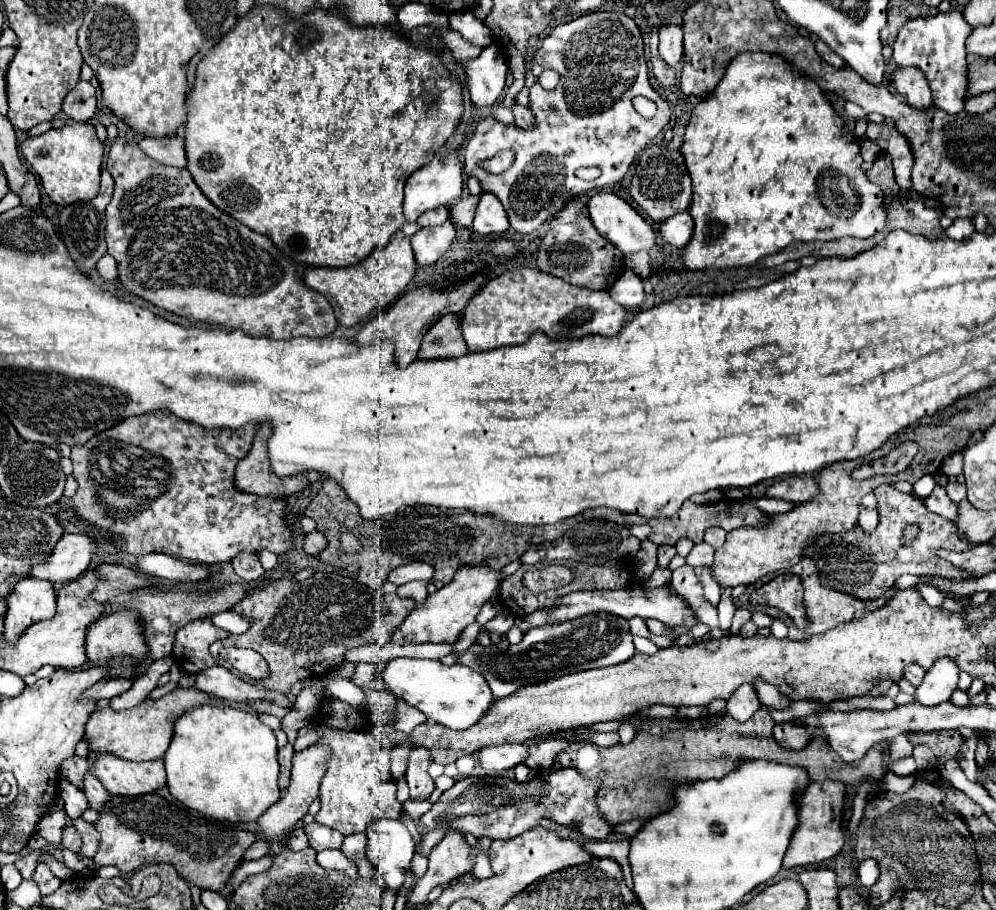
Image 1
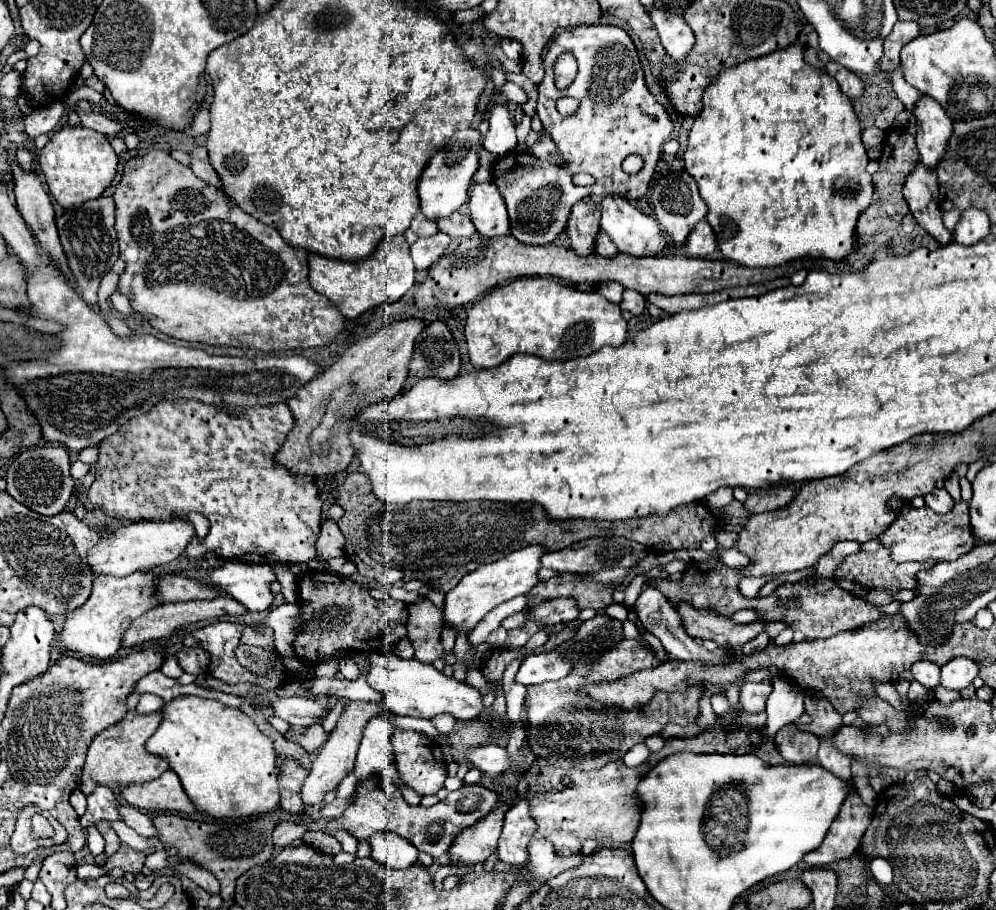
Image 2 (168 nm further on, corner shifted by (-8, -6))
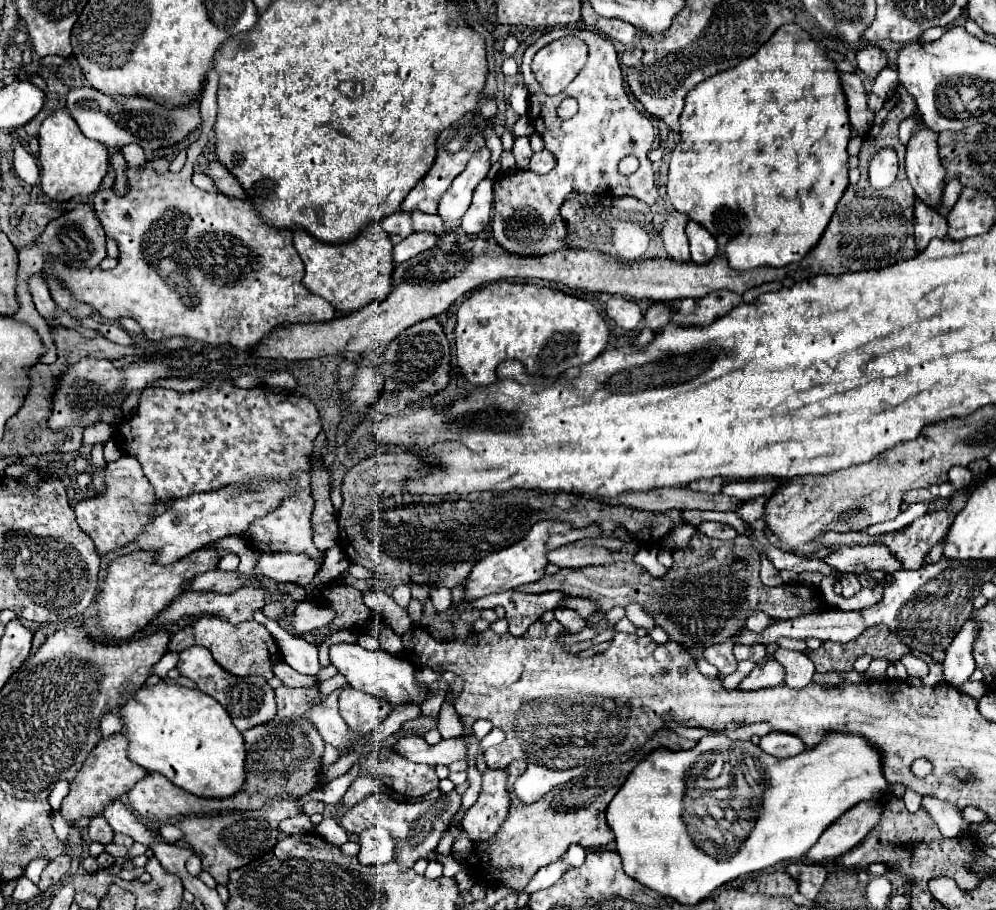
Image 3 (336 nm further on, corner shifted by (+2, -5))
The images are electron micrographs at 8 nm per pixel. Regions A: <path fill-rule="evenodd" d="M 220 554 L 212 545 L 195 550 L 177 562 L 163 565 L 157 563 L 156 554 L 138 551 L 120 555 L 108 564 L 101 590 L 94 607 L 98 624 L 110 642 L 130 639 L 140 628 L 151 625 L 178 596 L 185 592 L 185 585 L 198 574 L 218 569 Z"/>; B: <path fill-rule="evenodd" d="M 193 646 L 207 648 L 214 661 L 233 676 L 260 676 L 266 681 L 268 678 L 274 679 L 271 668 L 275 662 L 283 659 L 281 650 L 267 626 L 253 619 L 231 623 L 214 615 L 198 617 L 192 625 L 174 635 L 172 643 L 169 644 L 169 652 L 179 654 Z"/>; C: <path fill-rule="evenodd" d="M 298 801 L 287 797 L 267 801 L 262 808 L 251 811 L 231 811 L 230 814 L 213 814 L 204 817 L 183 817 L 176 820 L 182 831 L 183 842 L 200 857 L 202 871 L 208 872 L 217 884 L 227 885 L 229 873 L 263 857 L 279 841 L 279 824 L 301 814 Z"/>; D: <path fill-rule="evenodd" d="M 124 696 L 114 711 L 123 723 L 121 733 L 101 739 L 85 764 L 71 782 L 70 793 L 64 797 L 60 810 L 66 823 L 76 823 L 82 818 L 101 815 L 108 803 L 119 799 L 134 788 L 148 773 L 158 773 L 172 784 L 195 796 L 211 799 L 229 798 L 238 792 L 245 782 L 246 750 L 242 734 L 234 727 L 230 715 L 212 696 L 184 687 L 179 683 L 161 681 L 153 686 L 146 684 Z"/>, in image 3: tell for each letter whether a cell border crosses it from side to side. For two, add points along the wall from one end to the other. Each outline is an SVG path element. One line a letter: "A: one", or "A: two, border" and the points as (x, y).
A: one
B: one
C: one
D: two, border (122, 733), (127, 741), (127, 756), (135, 764), (149, 772)

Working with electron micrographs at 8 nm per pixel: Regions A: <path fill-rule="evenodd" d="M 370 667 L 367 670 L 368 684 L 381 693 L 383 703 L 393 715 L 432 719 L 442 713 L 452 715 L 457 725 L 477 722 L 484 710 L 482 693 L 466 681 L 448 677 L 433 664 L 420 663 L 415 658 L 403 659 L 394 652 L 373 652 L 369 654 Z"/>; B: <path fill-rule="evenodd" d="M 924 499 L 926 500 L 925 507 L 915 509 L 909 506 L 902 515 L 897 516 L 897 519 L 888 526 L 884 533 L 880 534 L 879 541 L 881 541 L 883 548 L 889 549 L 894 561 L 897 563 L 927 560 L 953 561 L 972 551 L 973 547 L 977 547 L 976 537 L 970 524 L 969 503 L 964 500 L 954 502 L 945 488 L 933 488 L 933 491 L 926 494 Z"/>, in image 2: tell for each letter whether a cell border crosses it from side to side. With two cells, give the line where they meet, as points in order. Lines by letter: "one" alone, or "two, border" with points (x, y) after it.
A: one
B: two, border (955, 502), (951, 510), (944, 514), (940, 514), (927, 506), (925, 507)

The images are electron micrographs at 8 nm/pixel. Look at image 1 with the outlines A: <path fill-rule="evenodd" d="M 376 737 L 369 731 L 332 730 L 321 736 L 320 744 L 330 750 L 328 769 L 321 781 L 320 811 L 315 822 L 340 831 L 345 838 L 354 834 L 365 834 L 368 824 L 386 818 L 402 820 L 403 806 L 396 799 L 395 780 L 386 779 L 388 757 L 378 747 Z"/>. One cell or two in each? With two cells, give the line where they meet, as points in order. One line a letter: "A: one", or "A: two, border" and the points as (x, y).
A: one

